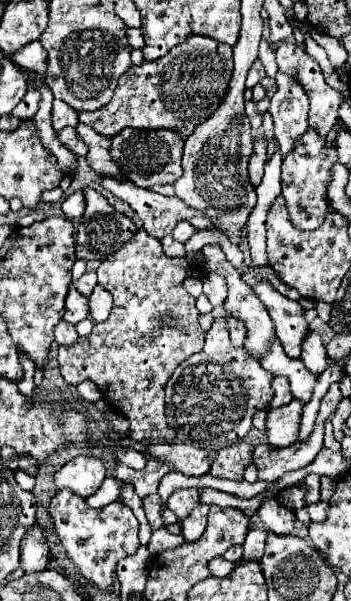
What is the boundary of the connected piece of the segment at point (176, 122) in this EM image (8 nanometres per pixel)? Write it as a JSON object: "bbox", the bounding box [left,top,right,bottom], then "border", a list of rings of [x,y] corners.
{"bbox":[80,36,230,140],"border":[[[190,36],[182,46],[176,46],[170,54],[158,58],[158,62],[132,66],[120,76],[112,100],[98,112],[80,114],[80,122],[106,138],[114,138],[124,128],[170,128],[178,130],[178,136],[186,140],[198,122],[208,118],[214,112],[214,106],[222,102],[222,94],[226,94],[226,86],[230,84],[230,74],[230,46],[206,36]]]}

